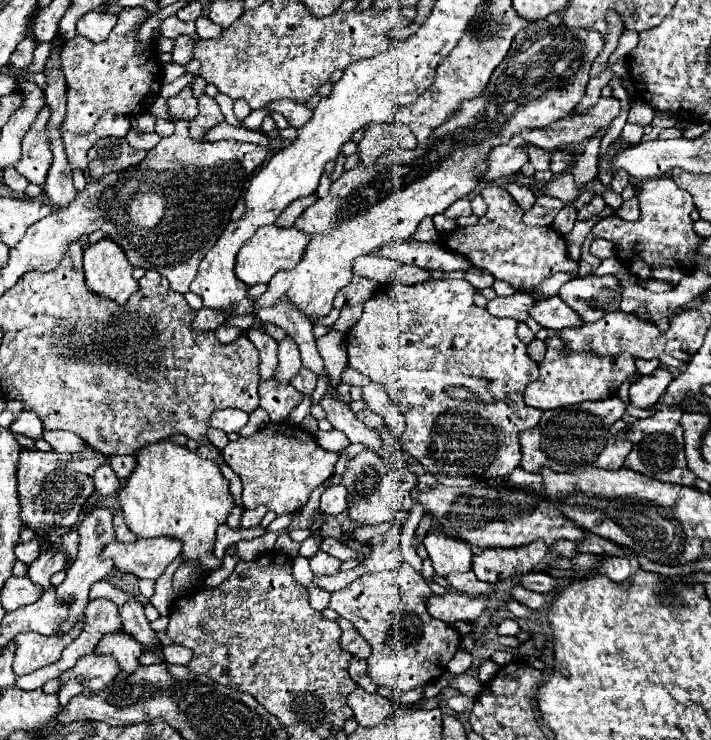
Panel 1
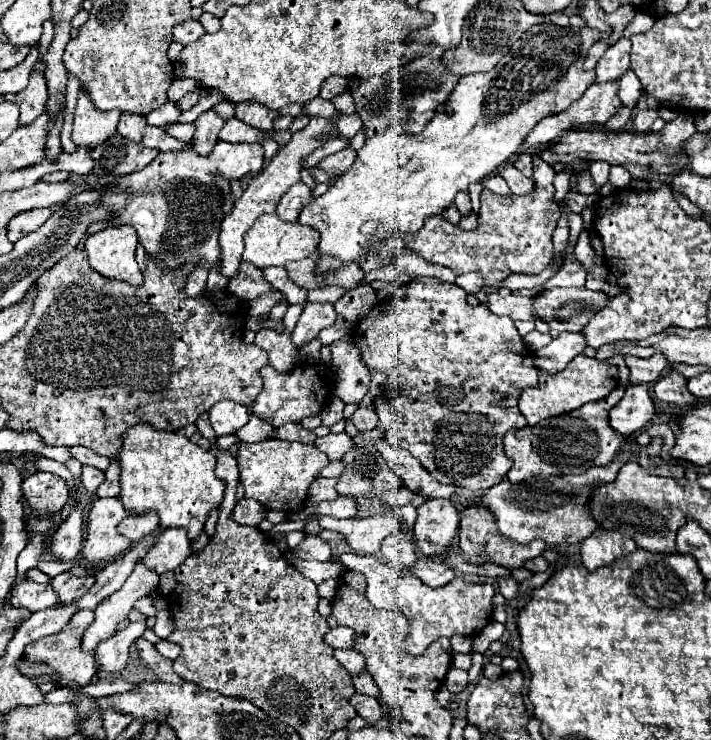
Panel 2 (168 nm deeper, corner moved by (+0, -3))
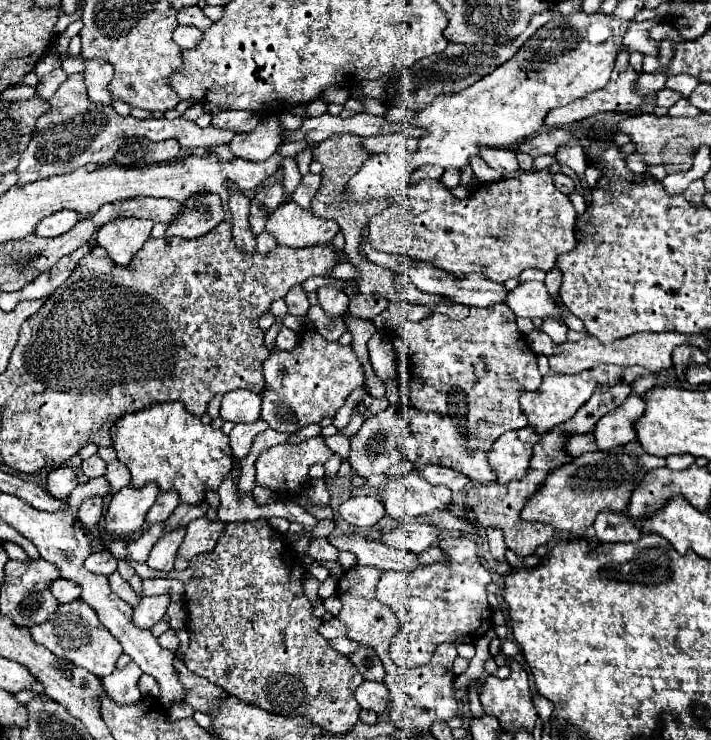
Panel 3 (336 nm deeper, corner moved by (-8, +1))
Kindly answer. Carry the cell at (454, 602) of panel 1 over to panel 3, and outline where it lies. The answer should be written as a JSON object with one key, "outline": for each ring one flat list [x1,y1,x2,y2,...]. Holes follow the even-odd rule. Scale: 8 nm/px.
{"outline":[[458,537,458,539,444,539,440,543,444,551,448,551,450,563,436,563,436,565,424,565,416,571,384,571,378,587,376,587,376,599,386,603,400,619,400,631,392,639,390,645,390,657,396,665,404,667,418,667,426,665,432,659,434,649,444,643,474,643,480,639,490,627,492,627,492,609,488,603,488,591,486,585,492,581,492,575,488,569,480,565,478,559,478,543,470,537]]}

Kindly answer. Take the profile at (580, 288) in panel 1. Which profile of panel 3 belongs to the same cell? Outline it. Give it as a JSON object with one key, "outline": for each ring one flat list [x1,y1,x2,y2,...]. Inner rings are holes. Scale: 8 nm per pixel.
{"outline":[[530,281,524,285,518,285,514,291,508,293,508,303,506,303,516,317,526,317,526,319,562,319,562,301,558,297,550,297,548,289,544,283]]}

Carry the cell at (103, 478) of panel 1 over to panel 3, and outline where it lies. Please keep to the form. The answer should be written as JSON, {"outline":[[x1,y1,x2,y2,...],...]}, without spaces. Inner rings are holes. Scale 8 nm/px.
{"outline":[[92,455,90,459,84,459,82,461,82,471,88,479,96,479,96,477,102,477,104,471,106,471,106,463,98,457,98,455]]}

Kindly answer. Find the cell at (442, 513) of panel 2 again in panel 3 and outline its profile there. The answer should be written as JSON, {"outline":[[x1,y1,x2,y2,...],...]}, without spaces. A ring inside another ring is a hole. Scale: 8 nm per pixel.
{"outline":[[416,471,390,477,390,483,378,489,378,493,386,513,392,517,404,517,406,511,448,511,454,505,448,487,432,487]]}

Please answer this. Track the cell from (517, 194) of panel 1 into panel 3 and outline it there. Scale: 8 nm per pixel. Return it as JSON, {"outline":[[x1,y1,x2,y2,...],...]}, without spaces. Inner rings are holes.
{"outline":[[472,159,472,171,480,183,496,183,496,181,504,179,498,171,488,167,488,163,484,159]]}

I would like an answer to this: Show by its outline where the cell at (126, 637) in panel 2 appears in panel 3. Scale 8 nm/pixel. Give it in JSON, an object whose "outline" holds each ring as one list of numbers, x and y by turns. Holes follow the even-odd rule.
{"outline":[[168,595,142,597,140,605,134,609,134,617,132,617,134,627,150,629,152,625,156,625,164,617,168,605,170,605,170,597]]}

